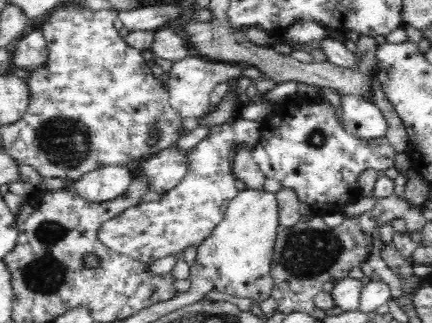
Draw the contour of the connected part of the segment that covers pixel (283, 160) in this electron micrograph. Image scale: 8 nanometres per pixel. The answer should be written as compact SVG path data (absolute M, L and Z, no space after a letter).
M295 98L274 105L252 155L264 176L292 188L302 203L308 203L314 213L323 214L342 212L345 205L358 201L361 194L356 181L362 172L395 167L398 152L386 136L362 139L350 135L340 126L334 107L325 100L305 103Z

